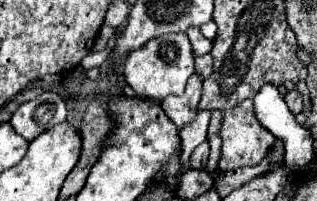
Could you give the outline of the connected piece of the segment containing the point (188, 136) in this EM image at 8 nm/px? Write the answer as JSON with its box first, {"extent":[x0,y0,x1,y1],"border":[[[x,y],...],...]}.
{"extent":[180,110,210,174],"border":[[[200,110],[196,120],[190,122],[184,132],[180,134],[182,138],[182,158],[180,158],[180,168],[182,168],[182,174],[190,168],[190,154],[192,150],[206,140],[206,130],[208,130],[208,124],[210,124],[210,110]]]}

